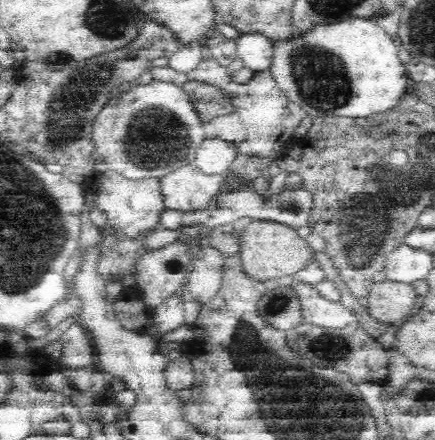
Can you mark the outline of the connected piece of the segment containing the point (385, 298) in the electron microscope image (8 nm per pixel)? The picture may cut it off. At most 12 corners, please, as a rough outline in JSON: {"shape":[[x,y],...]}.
{"shape":[[385,280],[365,308],[380,324],[409,319],[419,303],[412,285]]}

